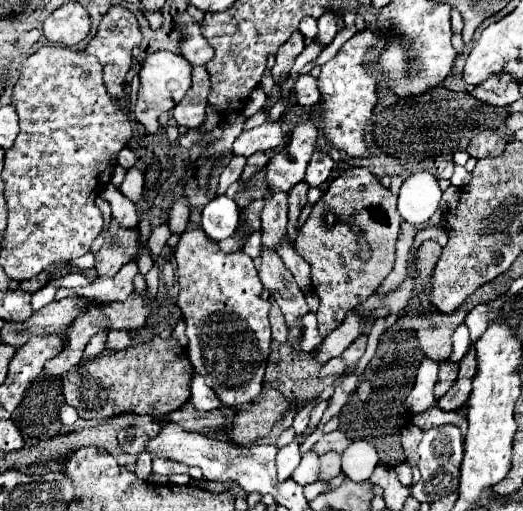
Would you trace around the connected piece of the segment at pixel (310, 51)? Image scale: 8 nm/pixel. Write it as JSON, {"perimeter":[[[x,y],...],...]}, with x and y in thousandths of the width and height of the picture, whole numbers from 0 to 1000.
{"perimeter":[[[598,80],[593,88],[585,90],[579,102],[566,114],[564,125],[554,141],[553,151],[568,151],[568,143],[593,119],[602,117],[606,110],[618,100],[618,90]]]}

